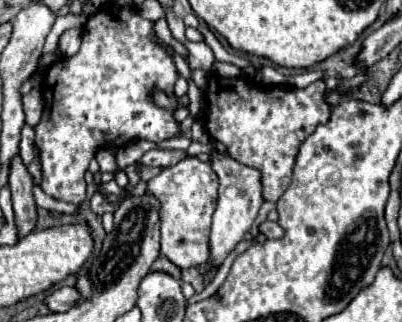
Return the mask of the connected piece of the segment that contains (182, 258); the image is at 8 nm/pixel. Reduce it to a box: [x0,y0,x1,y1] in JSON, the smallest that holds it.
[147,156,217,270]

